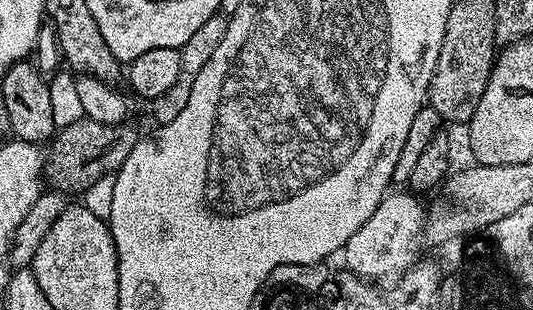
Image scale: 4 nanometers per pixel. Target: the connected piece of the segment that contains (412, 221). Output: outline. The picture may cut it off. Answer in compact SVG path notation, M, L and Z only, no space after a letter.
M405 188L395 190L386 193L379 208L371 212L371 220L367 220L367 224L363 224L363 228L359 228L359 232L355 232L351 240L347 240L343 251L346 266L344 269L350 275L366 280L381 280L377 278L393 280L404 275L405 271L418 261L417 238L419 242L427 210L426 207L421 207L421 202L417 199L420 197L416 193Z

